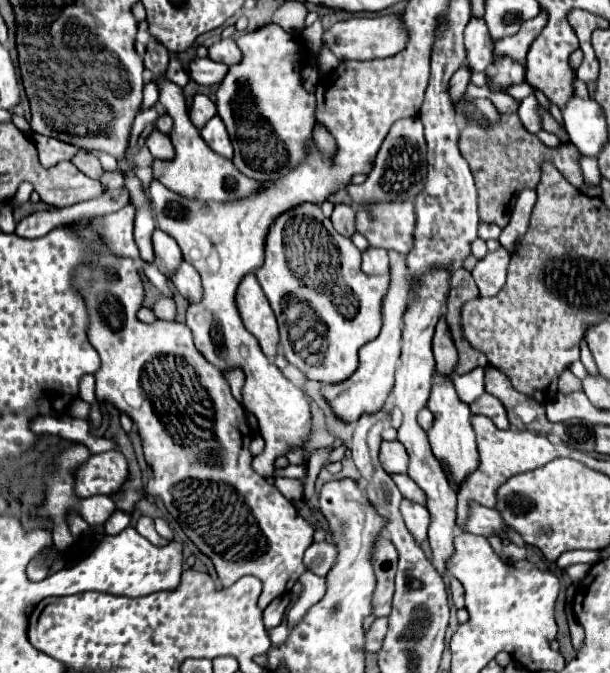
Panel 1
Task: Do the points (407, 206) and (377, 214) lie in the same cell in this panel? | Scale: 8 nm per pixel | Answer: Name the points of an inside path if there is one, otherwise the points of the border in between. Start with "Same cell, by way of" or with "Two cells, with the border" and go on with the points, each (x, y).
Same cell, by way of (394, 216)

